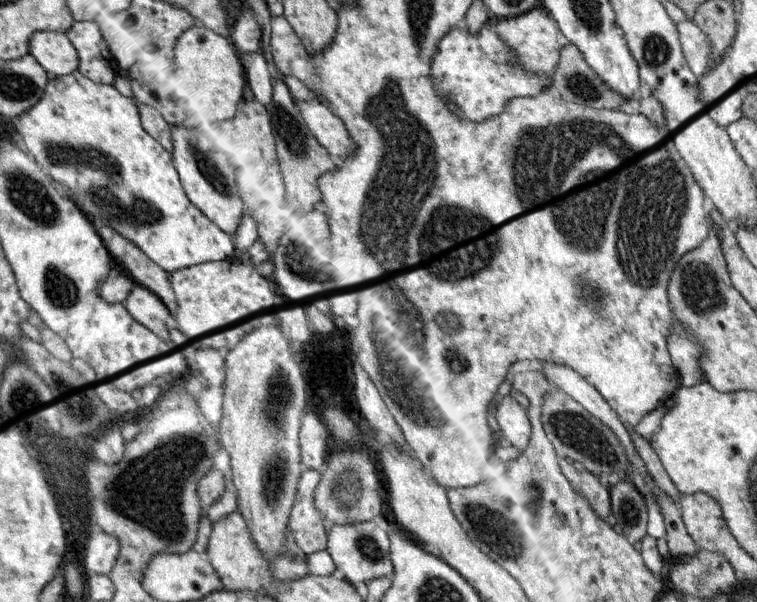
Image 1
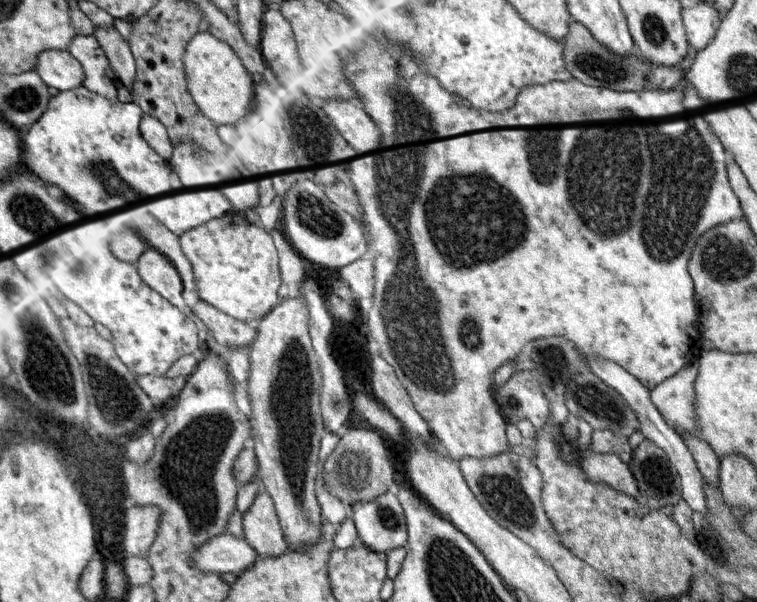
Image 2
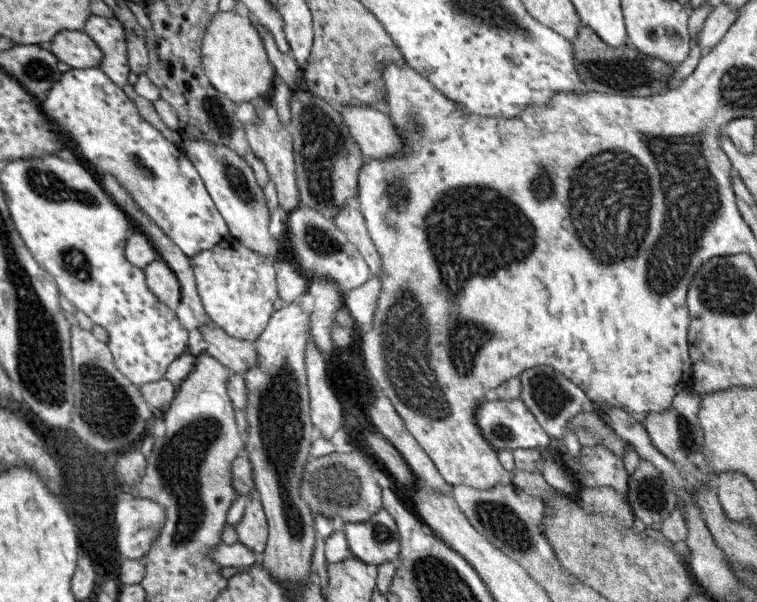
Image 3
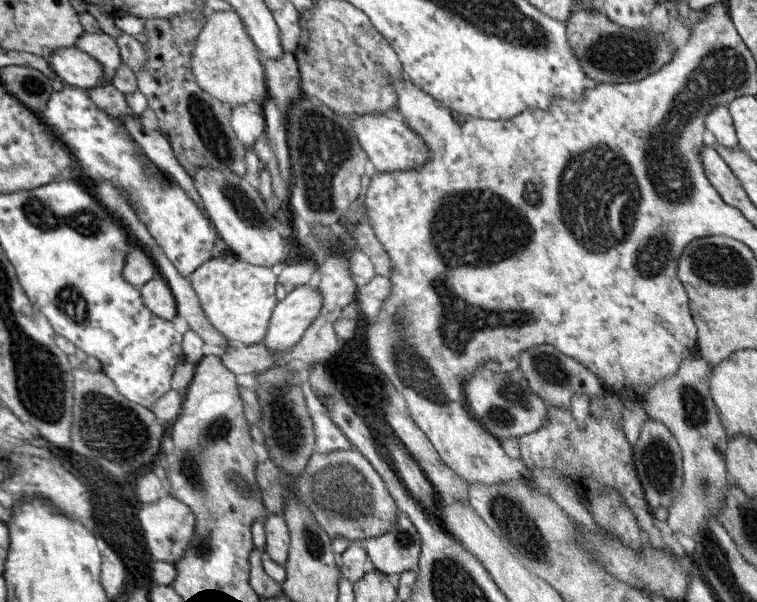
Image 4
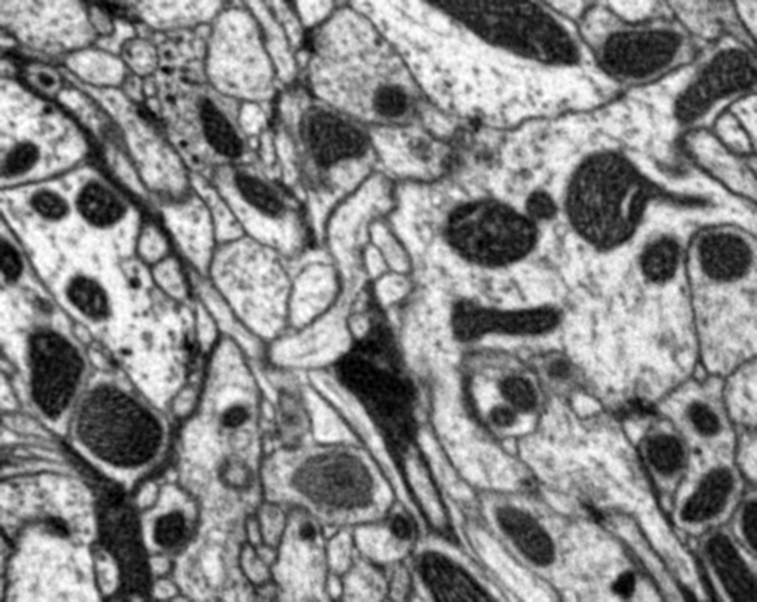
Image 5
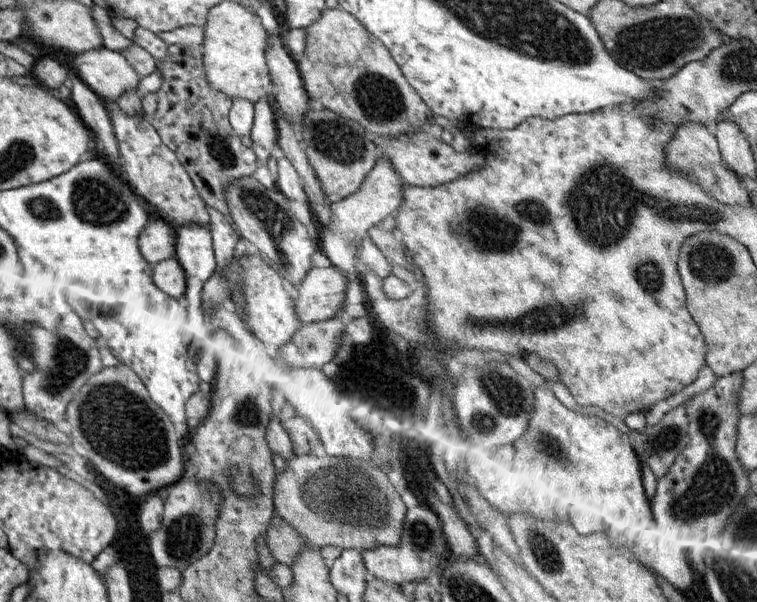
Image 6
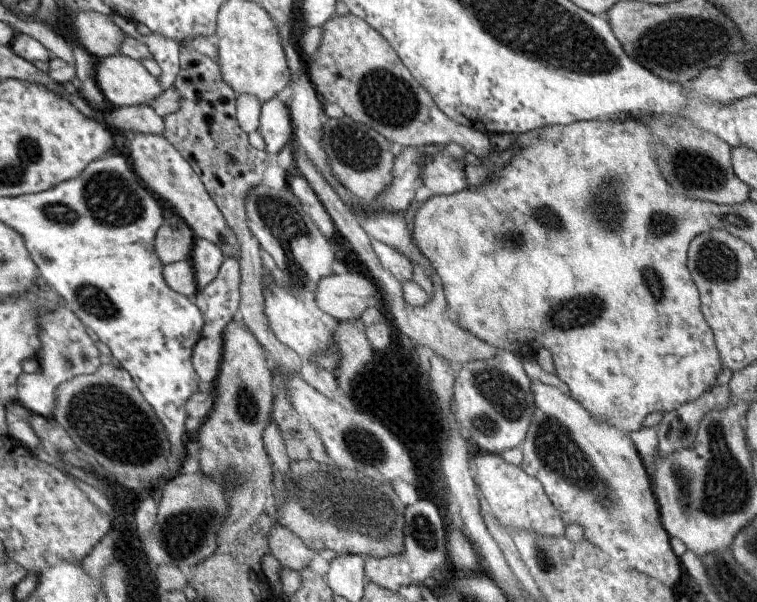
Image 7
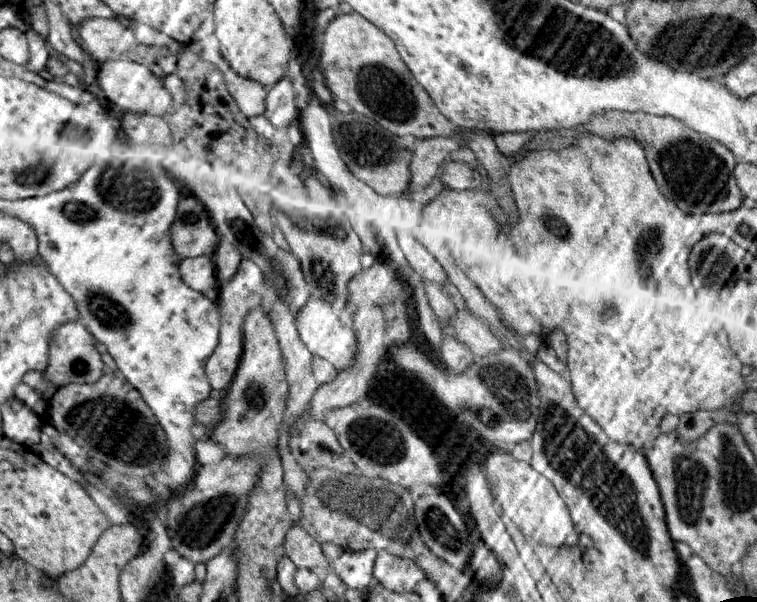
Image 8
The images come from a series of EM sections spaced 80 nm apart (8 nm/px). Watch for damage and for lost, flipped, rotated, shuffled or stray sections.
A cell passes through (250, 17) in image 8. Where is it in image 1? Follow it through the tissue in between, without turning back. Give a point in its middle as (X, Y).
(211, 71)

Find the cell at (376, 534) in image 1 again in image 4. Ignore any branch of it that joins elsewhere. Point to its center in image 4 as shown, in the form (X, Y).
(399, 551)

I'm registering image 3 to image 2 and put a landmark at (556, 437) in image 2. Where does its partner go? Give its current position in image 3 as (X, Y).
(549, 464)

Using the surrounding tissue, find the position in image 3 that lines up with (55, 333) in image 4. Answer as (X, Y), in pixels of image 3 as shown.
(65, 297)

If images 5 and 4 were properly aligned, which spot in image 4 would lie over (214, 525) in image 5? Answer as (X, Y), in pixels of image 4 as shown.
(225, 537)

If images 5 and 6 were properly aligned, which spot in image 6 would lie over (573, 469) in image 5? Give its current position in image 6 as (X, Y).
(566, 470)

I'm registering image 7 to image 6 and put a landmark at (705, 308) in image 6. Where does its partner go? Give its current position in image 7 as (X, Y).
(712, 310)

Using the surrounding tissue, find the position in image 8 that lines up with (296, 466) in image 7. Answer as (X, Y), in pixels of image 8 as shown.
(302, 463)

